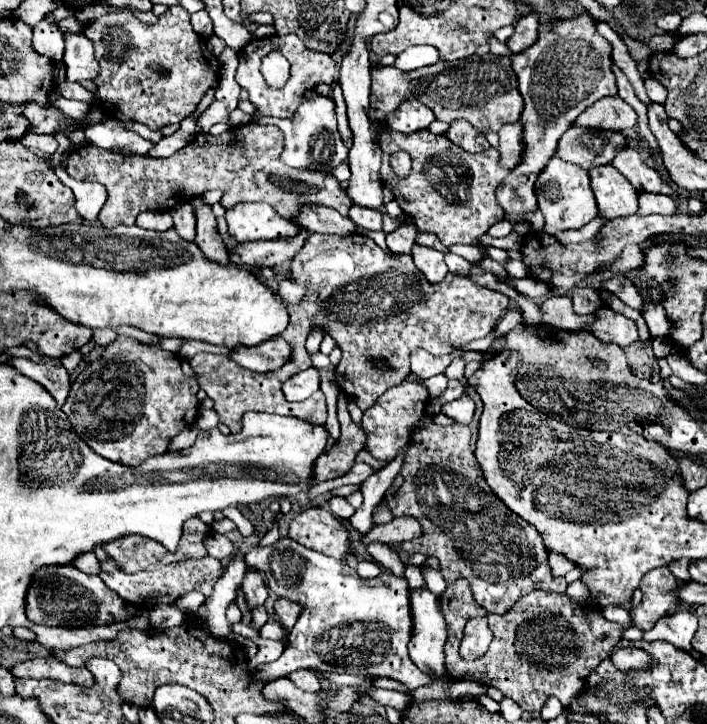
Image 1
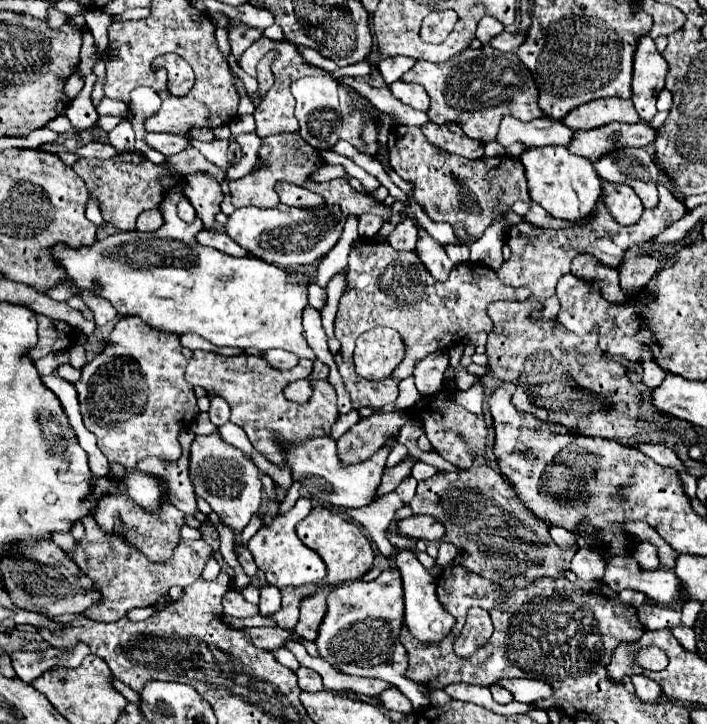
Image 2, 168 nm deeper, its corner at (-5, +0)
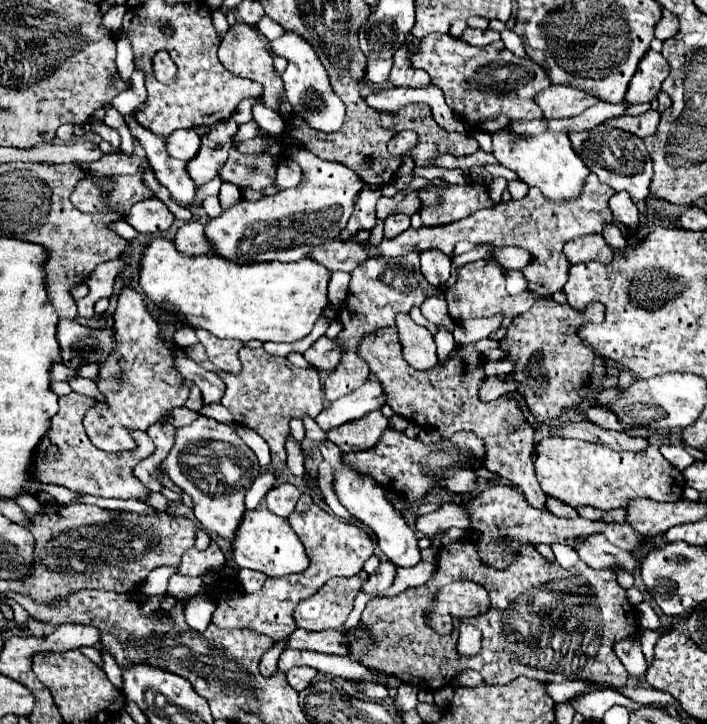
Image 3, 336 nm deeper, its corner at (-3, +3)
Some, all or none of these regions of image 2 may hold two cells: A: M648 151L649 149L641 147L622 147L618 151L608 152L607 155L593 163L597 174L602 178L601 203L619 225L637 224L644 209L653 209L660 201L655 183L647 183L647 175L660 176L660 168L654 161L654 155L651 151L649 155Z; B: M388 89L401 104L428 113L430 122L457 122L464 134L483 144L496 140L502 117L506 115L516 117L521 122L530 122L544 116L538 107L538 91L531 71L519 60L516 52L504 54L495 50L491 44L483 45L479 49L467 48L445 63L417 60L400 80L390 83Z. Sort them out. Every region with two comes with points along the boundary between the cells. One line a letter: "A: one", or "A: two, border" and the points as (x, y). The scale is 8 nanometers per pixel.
A: two, border (602, 180), (624, 182), (634, 191), (644, 208)
B: two, border (399, 80), (418, 83), (424, 88), (429, 97), (428, 112)

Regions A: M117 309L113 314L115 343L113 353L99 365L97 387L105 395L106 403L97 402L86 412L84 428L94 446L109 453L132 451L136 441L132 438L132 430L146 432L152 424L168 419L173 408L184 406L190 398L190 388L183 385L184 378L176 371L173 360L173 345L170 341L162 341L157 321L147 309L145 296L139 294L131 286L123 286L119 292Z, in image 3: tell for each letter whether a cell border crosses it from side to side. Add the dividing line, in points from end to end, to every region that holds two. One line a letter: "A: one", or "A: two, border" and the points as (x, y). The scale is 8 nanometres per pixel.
A: one

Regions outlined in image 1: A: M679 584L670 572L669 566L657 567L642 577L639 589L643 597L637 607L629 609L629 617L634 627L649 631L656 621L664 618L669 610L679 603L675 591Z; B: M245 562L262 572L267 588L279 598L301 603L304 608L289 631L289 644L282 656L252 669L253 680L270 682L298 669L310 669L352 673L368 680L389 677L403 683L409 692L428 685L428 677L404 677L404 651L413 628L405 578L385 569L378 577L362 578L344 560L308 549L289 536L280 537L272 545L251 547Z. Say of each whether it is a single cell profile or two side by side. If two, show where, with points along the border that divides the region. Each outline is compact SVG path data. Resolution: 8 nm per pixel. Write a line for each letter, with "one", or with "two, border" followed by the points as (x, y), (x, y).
A: one
B: one

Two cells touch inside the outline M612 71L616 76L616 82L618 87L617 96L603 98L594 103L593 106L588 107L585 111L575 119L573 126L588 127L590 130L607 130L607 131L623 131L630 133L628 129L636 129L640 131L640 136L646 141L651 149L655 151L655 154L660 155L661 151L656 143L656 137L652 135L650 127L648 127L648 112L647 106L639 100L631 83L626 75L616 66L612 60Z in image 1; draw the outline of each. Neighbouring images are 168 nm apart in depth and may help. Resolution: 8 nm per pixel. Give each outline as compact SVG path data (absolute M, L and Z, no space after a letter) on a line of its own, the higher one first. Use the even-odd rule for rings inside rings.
M612 60L612 71L614 71L614 76L616 76L616 82L618 87L617 96L623 101L626 101L631 107L636 111L638 115L636 131L640 131L640 136L644 141L646 141L651 149L655 151L655 154L660 155L661 151L656 143L656 137L652 135L650 127L648 127L648 112L647 106L639 100L636 96L635 91L631 83L629 82L626 75L616 66L615 62Z
M618 96L603 98L588 107L575 119L573 126L588 127L590 130L623 131L636 129L636 111Z

